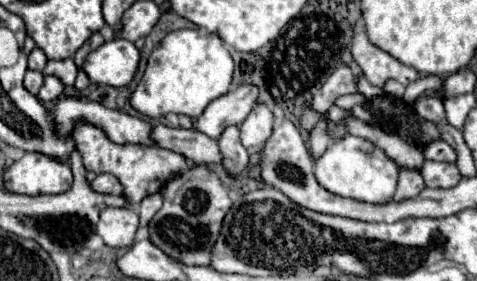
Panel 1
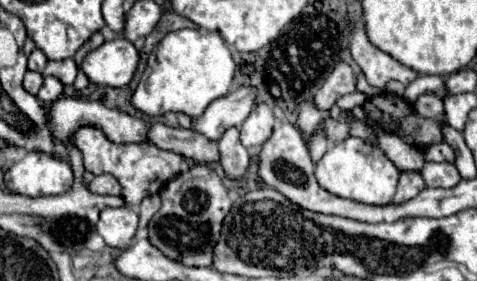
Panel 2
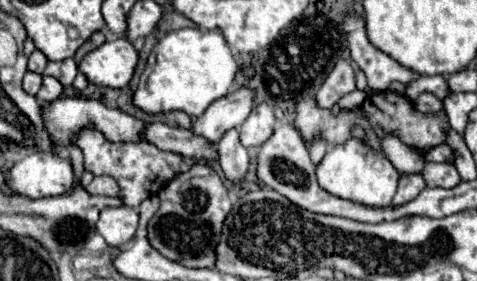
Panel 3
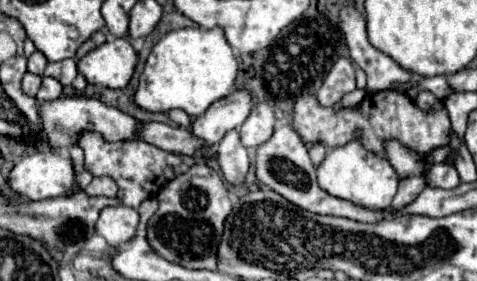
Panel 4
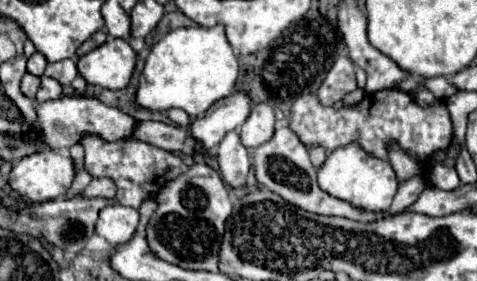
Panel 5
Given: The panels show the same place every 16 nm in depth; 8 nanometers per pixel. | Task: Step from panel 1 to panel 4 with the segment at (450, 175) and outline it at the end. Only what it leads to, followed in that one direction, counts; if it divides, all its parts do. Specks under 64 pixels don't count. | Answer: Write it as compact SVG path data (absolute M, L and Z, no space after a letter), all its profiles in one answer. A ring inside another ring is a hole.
M426 164L422 176L428 186L438 186L438 188L454 188L460 182L456 168L450 164Z

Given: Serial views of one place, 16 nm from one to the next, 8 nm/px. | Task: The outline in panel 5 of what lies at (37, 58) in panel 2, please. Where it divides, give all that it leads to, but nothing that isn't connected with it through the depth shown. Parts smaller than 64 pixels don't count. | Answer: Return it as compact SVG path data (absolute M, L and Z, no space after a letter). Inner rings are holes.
M34 52L34 54L28 58L28 72L30 72L30 74L36 74L36 76L42 76L46 64L48 64L48 60L46 60L40 52Z

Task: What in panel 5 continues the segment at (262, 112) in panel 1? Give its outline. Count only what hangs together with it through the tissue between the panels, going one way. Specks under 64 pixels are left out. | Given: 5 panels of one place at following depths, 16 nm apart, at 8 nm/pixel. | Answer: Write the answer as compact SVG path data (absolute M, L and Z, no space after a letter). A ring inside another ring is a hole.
M266 102L256 104L240 128L240 140L246 148L258 148L274 134L274 110Z

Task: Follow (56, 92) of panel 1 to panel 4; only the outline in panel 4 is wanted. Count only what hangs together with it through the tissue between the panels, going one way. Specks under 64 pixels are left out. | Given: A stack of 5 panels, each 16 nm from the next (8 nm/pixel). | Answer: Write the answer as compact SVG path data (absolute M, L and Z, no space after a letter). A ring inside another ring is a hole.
M44 76L42 78L42 88L38 90L36 100L42 104L42 102L48 102L48 100L56 100L60 96L62 96L62 84L56 78Z

